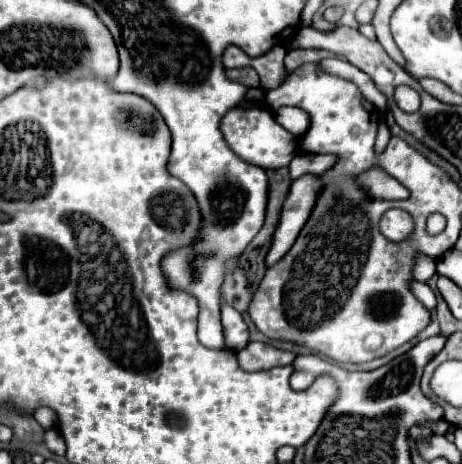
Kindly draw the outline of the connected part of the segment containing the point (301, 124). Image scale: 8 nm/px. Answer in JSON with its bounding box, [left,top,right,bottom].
[275,106,309,136]

